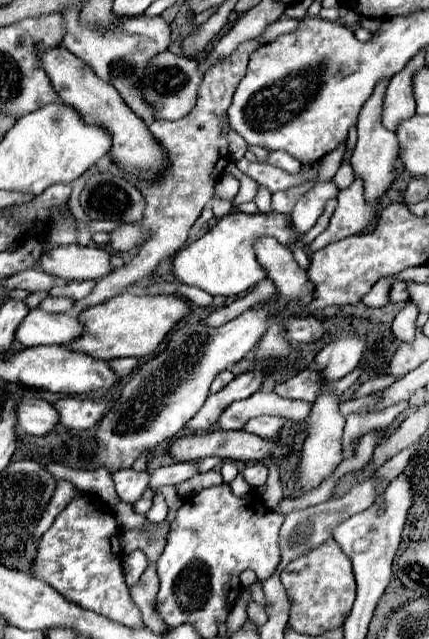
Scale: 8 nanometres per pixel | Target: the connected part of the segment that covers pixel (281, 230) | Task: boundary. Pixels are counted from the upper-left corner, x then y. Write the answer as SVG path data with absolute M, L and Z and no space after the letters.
M335 199L327 201L323 215L317 219L317 223L305 235L301 235L293 229L289 215L283 215L283 219L281 219L279 213L269 213L269 215L263 215L263 213L245 215L245 213L239 213L239 211L229 213L211 231L207 231L203 237L199 237L191 245L187 245L187 247L183 247L175 253L175 257L171 259L173 275L175 275L177 281L181 281L185 285L199 287L199 289L203 289L211 295L225 295L225 297L241 295L243 291L247 291L249 287L253 287L253 285L257 285L259 281L265 279L265 271L257 263L253 247L251 247L257 237L269 235L269 237L275 237L277 241L281 241L283 245L297 243L297 241L311 245L313 239L327 229L329 217L331 217L335 205L337 205Z

